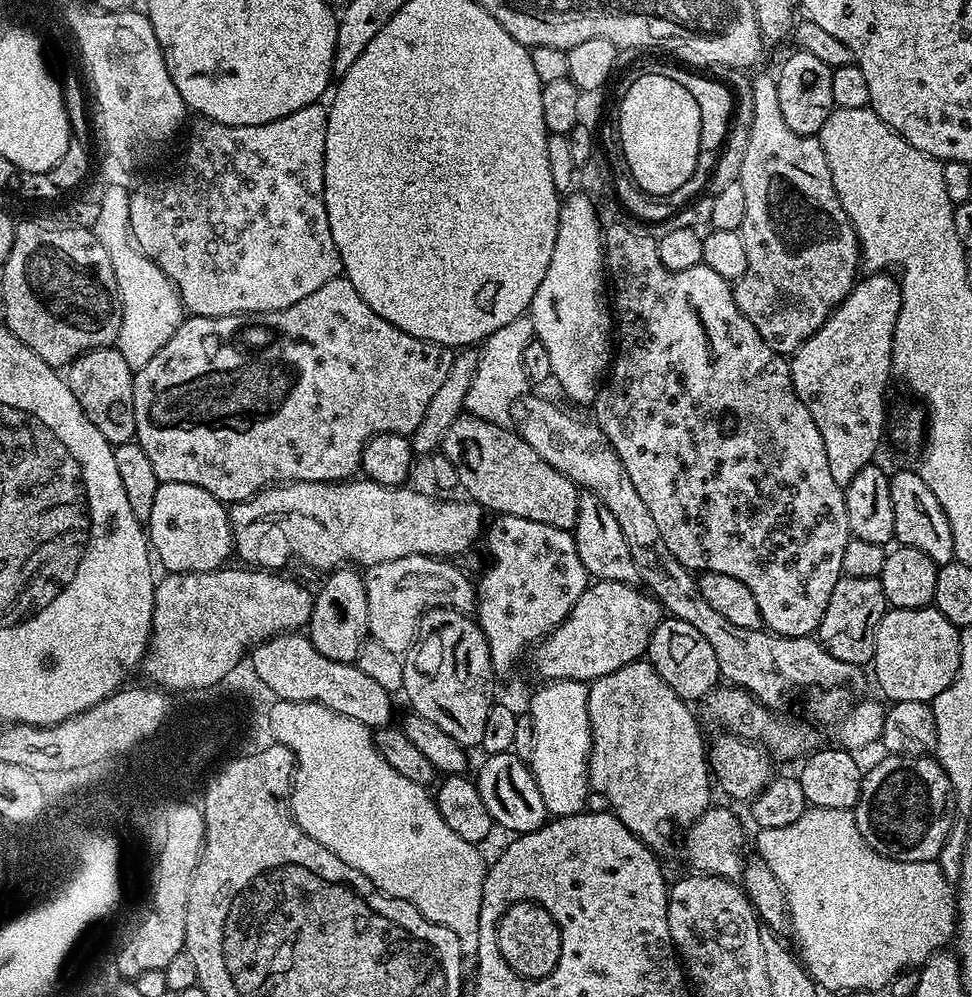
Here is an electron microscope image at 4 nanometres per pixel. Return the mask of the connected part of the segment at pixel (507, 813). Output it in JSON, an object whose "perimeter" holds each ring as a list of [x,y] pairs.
{"perimeter":[[[513,751],[488,756],[485,761],[480,773],[475,773],[474,779],[478,794],[482,794],[482,802],[486,802],[486,810],[490,810],[493,821],[512,832],[508,834],[533,832],[535,828],[543,826],[549,814],[546,802],[542,802],[542,790],[538,790],[538,782],[531,767]]]}

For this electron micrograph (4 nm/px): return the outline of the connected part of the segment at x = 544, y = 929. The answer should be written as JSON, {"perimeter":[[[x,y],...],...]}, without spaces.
{"perimeter":[[[516,896],[516,900],[508,900],[508,904],[500,908],[496,933],[498,950],[514,975],[541,980],[560,968],[560,956],[564,956],[564,928],[560,928],[556,912],[552,912],[544,900],[536,900],[536,896]]]}

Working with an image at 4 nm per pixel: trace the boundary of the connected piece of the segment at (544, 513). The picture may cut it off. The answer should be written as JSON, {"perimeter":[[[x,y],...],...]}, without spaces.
{"perimeter":[[[461,414],[446,430],[442,454],[454,462],[454,470],[458,470],[459,487],[465,488],[467,495],[481,508],[492,514],[513,516],[514,518],[530,518],[530,522],[546,522],[546,526],[573,529],[578,518],[578,498],[581,489],[576,487],[570,478],[558,474],[546,458],[535,452],[534,446],[526,442],[519,432],[503,424],[495,424],[471,414]]]}

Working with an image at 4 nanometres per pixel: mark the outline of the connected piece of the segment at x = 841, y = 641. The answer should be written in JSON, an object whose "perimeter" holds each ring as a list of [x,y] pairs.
{"perimeter":[[[841,575],[840,581],[830,593],[830,602],[826,602],[826,614],[822,614],[818,629],[820,644],[831,656],[838,658],[838,662],[850,662],[857,666],[871,665],[878,622],[882,622],[889,607],[879,578]]]}

